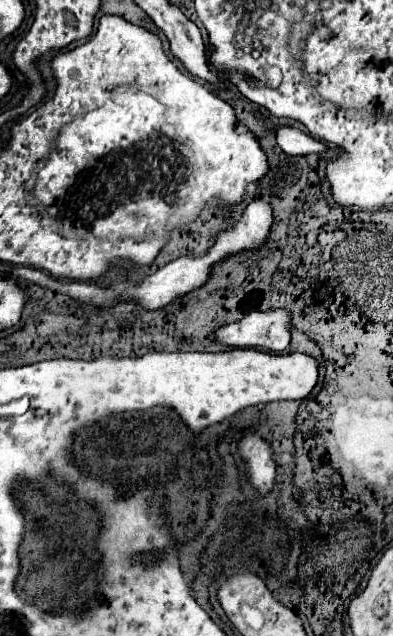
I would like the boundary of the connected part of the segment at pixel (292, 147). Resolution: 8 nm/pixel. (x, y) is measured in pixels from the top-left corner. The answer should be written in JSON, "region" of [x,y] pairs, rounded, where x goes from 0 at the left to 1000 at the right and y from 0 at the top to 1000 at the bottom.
{"region":[[[707,198],[707,204],[702,204],[702,223],[738,245],[830,242],[835,239],[835,233],[814,220],[774,211],[768,204],[738,201],[738,198]]]}

